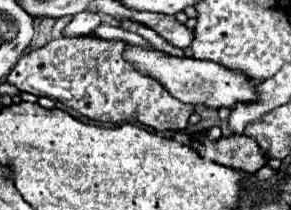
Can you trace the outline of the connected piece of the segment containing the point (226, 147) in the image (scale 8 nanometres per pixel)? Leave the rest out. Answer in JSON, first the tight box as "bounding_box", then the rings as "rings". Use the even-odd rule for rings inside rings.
{"bounding_box":[190,134,268,174],"rings":[[[244,134],[222,136],[216,142],[198,142],[192,138],[190,146],[200,156],[204,156],[216,164],[244,170],[248,174],[254,174],[256,170],[260,170],[262,166],[268,164],[268,158],[264,158],[264,154],[260,154],[258,142],[252,142],[252,138],[248,138]]]}

